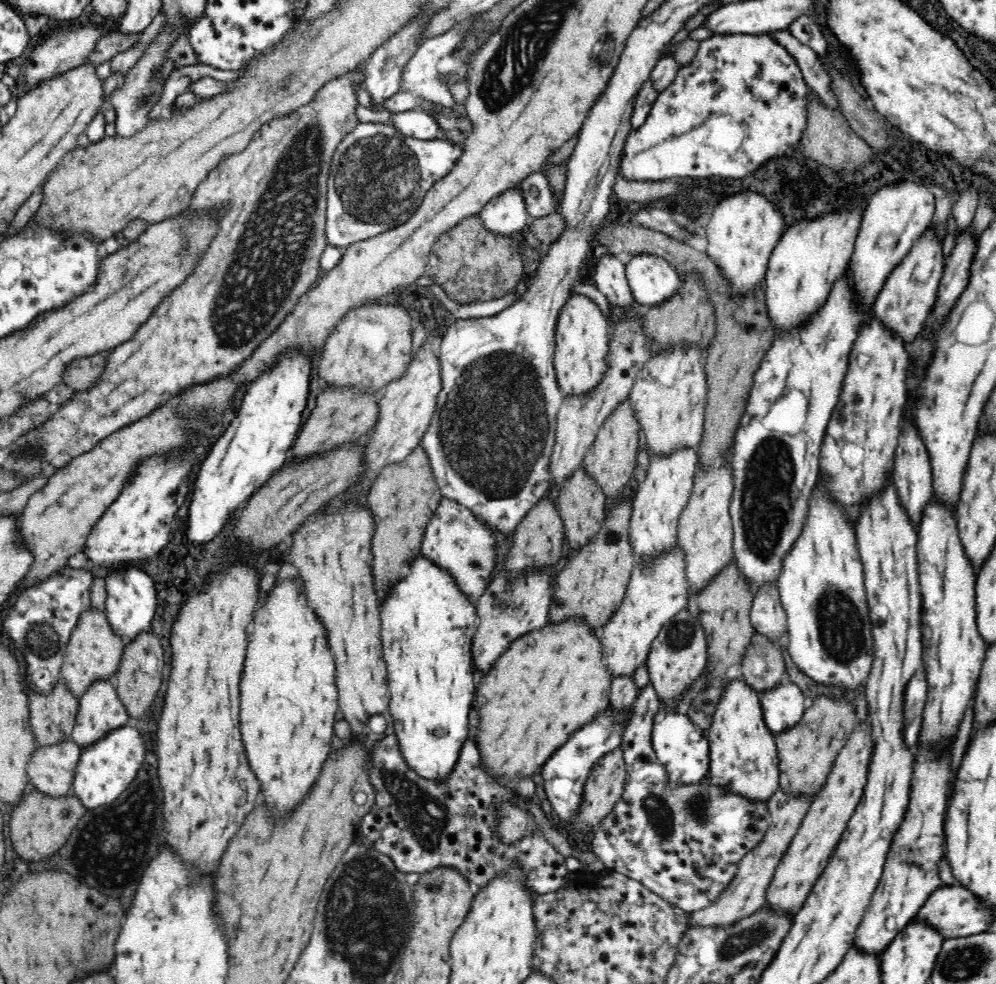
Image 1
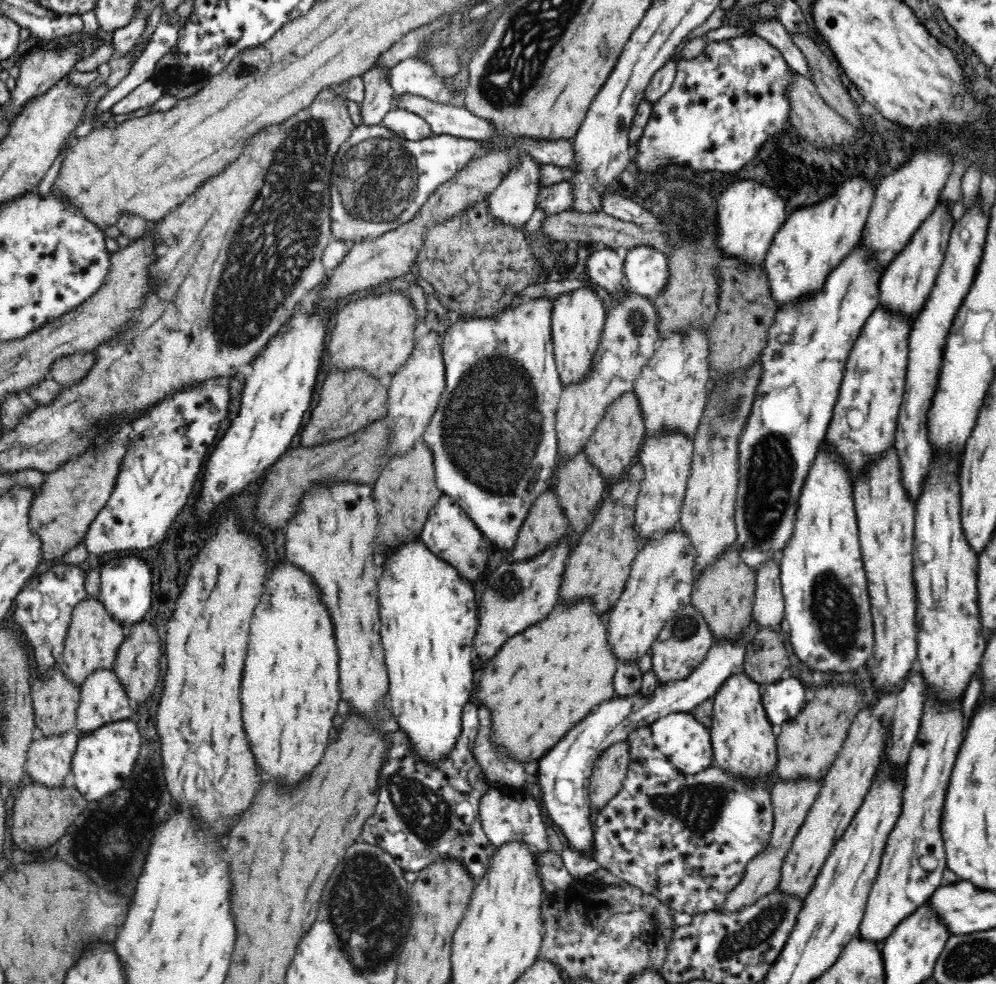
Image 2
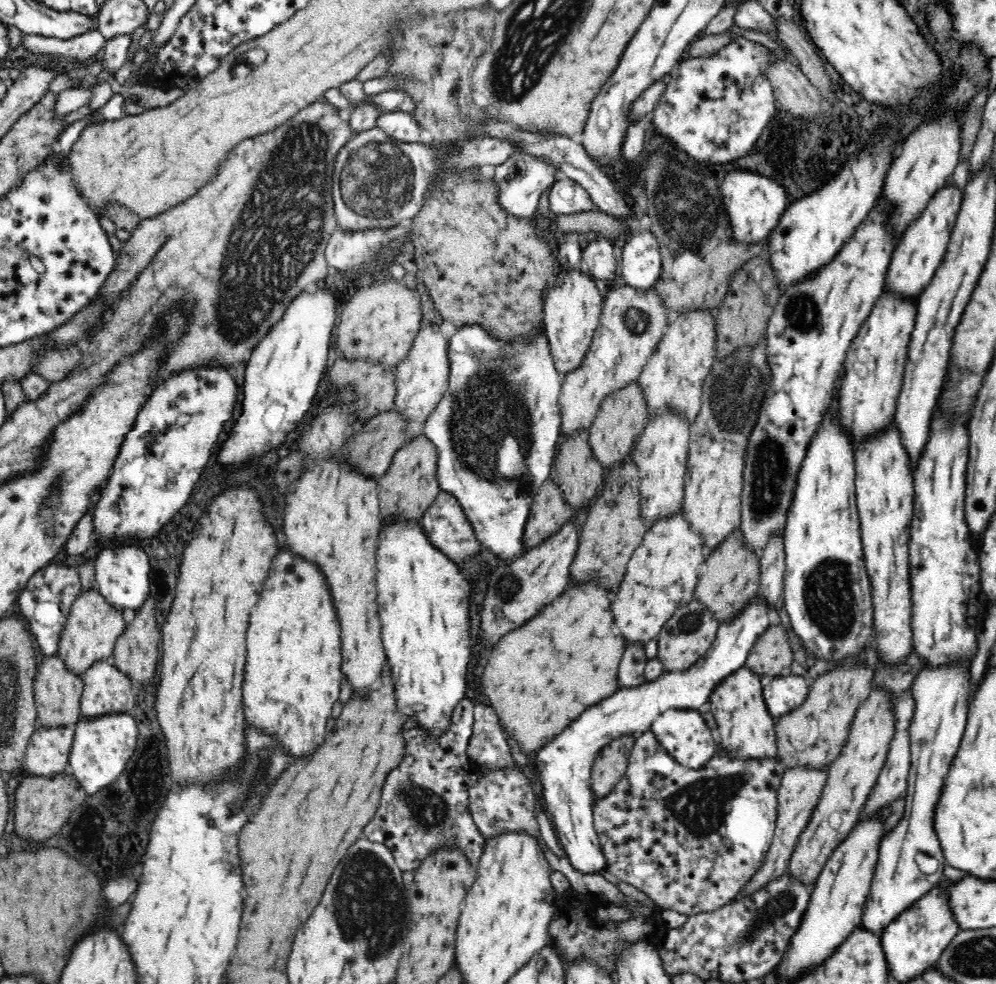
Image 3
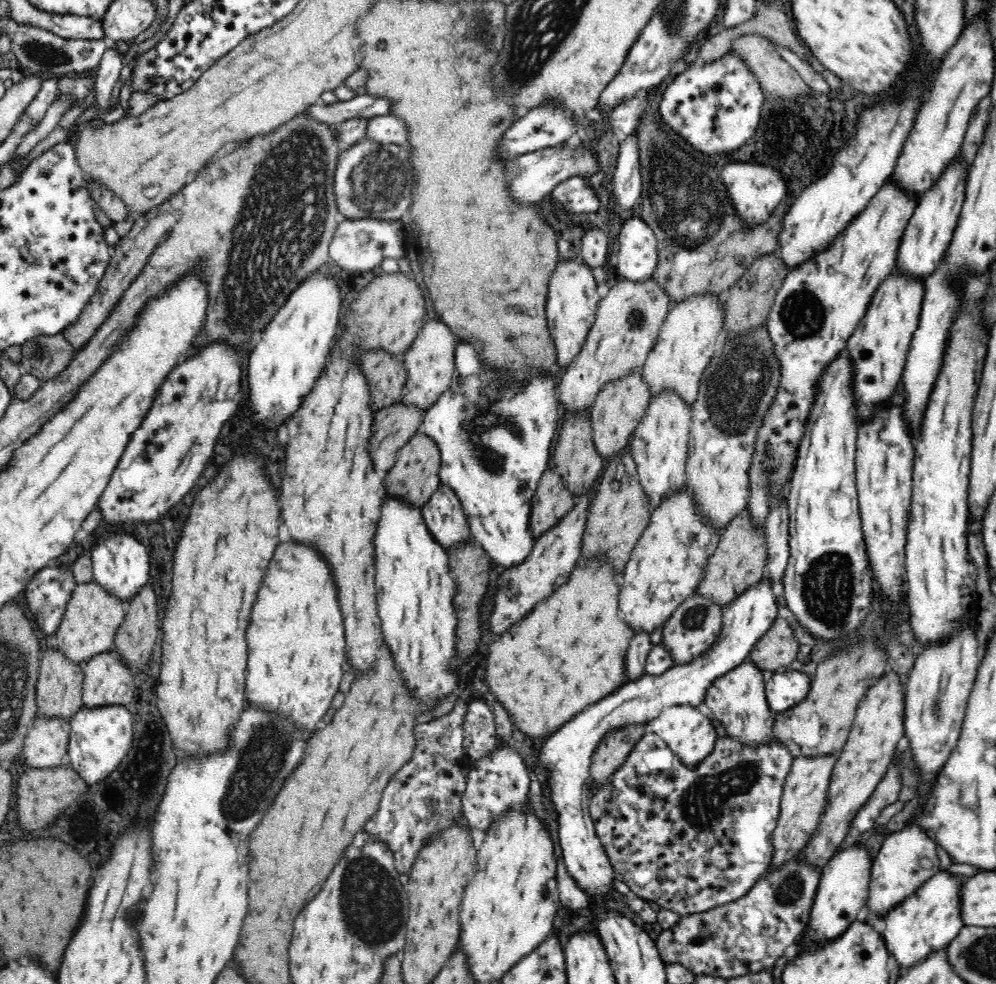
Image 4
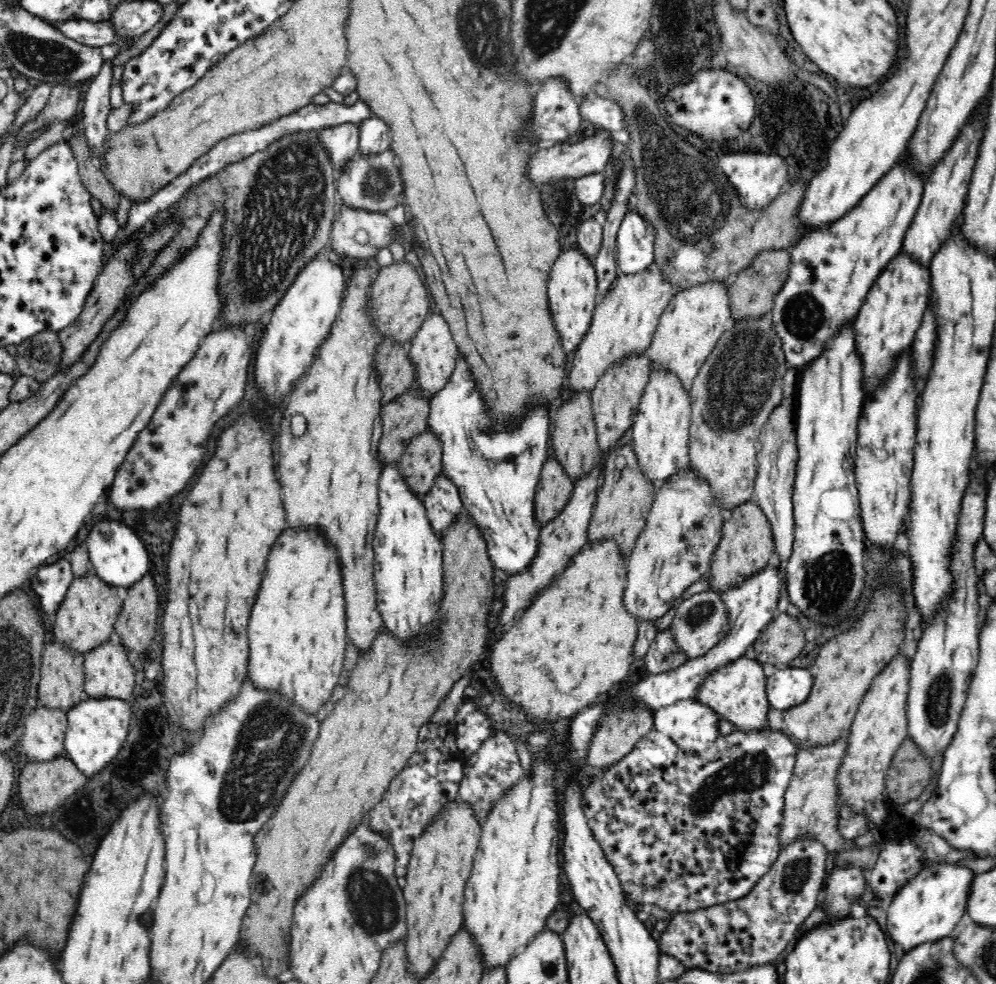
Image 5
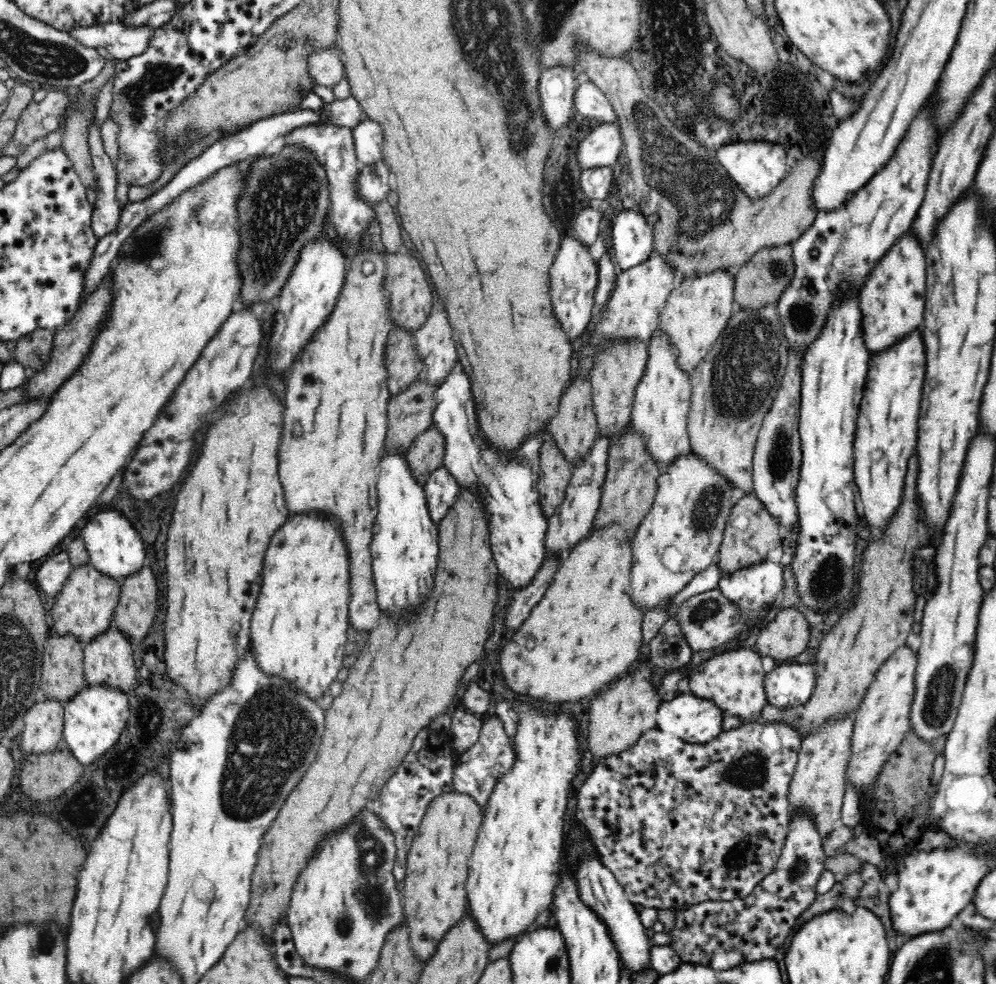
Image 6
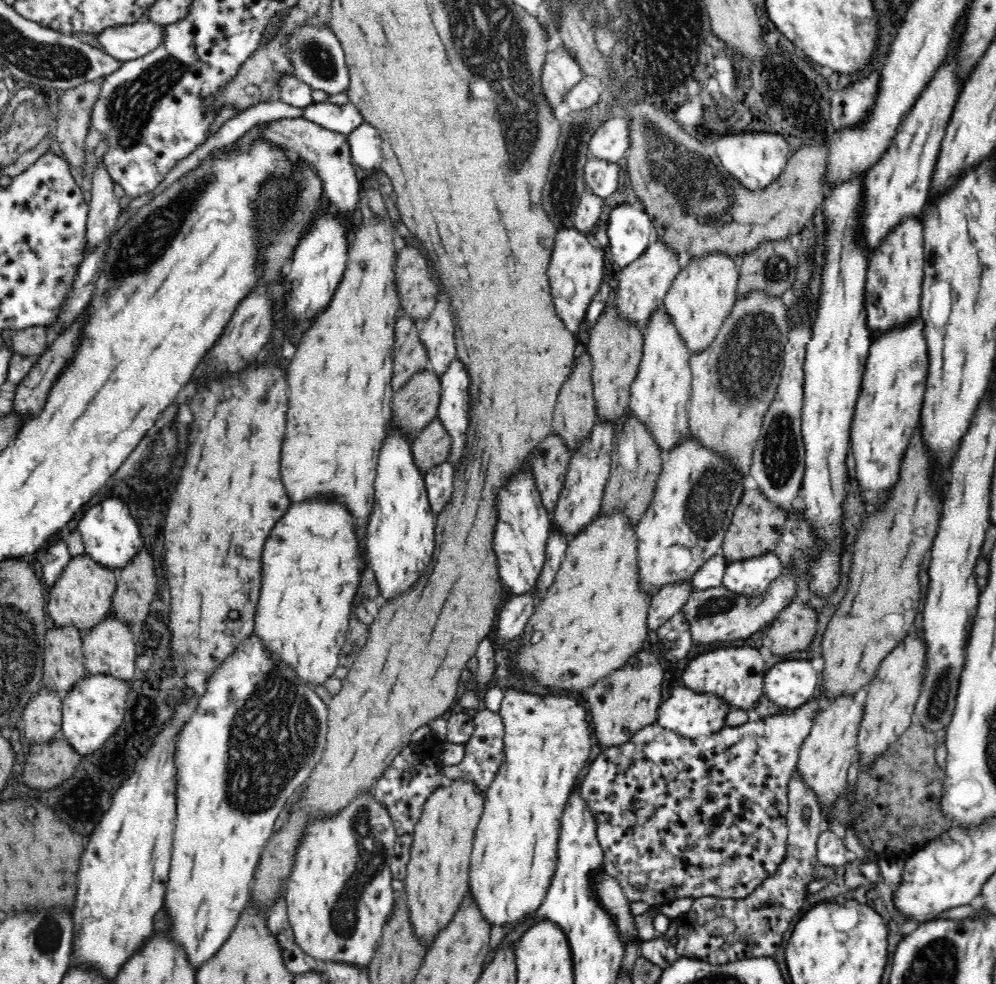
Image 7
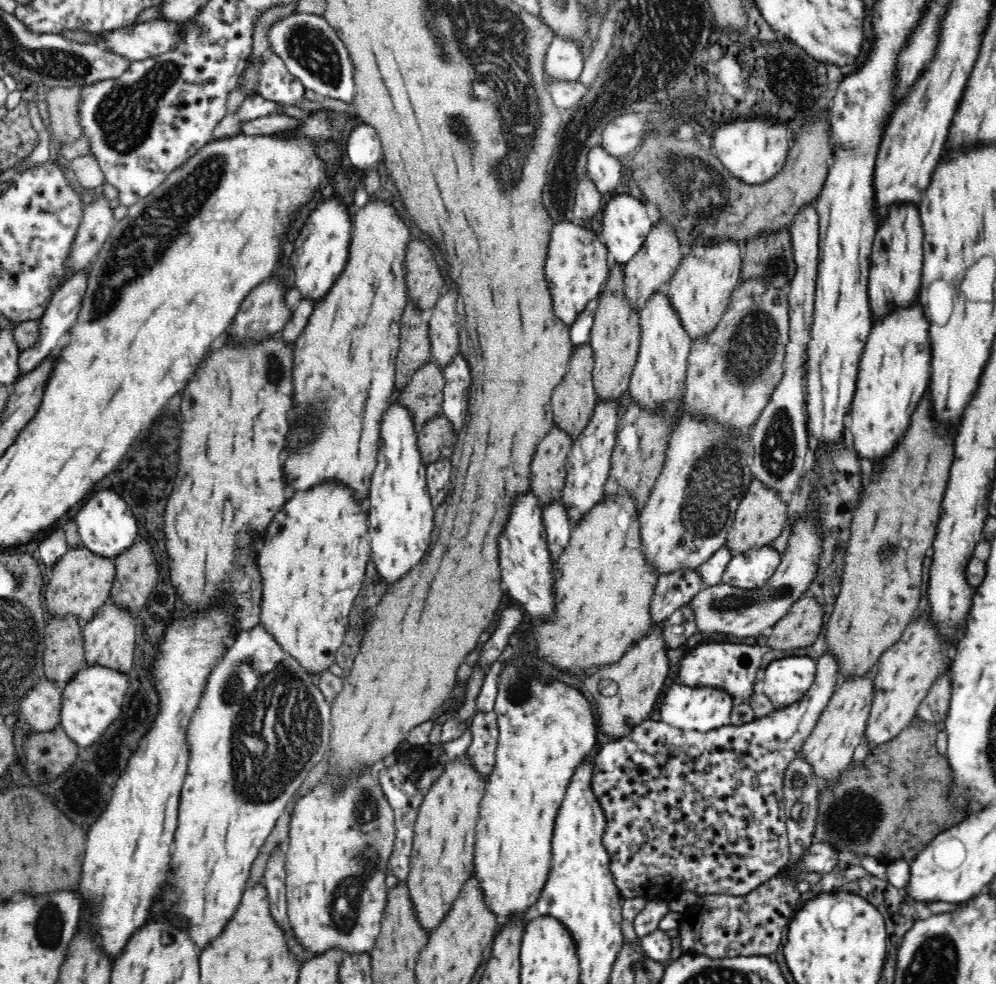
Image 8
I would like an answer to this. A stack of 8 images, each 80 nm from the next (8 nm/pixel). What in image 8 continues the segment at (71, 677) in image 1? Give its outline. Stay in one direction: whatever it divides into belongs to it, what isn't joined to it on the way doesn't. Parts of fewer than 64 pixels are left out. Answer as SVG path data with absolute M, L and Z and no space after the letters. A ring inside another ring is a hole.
M84 544L68 548L66 554L62 554L52 564L50 579L44 591L46 608L54 617L63 618L65 614L76 614L81 626L93 618L94 612L101 608L104 602L108 602L111 596L116 565L112 558L104 558L88 550Z

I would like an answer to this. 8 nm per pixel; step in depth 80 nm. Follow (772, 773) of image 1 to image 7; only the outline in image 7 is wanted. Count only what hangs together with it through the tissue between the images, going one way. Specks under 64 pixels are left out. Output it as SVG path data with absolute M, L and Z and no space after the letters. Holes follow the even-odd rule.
M750 646L709 647L688 660L681 679L684 686L696 692L711 692L725 698L730 708L754 709L763 695L767 668L757 648Z

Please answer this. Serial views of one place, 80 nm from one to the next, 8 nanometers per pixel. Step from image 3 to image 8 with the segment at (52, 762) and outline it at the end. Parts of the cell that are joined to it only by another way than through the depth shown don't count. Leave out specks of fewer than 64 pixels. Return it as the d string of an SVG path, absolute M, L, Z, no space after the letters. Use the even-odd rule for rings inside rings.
M40 678L30 686L19 704L19 713L26 718L33 732L54 730L61 724L63 688L51 678Z

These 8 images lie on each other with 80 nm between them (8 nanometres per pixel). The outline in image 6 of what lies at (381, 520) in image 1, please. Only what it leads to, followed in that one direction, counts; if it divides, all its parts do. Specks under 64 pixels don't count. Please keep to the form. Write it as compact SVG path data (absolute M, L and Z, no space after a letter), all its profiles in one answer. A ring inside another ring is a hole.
M432 424L407 447L405 457L418 483L424 485L430 474L443 466L445 446L445 436Z

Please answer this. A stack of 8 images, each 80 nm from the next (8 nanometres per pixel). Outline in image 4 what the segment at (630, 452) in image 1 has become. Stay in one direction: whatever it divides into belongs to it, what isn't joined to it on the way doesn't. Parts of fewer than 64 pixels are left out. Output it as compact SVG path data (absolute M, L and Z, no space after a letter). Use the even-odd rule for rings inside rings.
M643 369L631 371L627 376L602 386L591 407L591 425L596 450L605 460L628 449L630 436L646 413L650 398L650 389L644 381Z

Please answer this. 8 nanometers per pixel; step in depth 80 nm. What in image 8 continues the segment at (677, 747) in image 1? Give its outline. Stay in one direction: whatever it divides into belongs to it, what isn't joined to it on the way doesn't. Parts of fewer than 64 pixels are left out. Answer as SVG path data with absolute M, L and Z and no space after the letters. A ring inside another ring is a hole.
M680 682L671 685L665 692L664 700L659 705L657 718L670 726L681 730L706 732L716 730L730 723L730 712L732 712L731 694L726 690L714 686L686 686Z

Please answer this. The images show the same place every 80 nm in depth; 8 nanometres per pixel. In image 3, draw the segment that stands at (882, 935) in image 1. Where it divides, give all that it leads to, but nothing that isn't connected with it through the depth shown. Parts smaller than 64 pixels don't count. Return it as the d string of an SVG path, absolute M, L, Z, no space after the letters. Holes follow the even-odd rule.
M954 658L946 664L927 664L924 660L918 674L910 682L908 691L914 699L914 714L908 726L911 767L907 789L903 794L905 797L900 802L904 817L880 841L878 863L874 868L873 882L860 924L874 933L880 932L902 910L922 899L942 878L946 860L934 831L934 808L944 784L944 776L948 774L965 731L972 694L971 660ZM920 853L938 861L939 866L934 873L925 874L918 869L915 856Z

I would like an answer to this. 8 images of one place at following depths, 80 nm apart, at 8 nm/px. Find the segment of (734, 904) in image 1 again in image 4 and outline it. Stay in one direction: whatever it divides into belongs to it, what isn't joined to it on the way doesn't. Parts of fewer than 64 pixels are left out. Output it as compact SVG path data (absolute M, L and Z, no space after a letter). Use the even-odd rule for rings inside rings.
M832 752L794 758L781 796L780 814L772 839L774 840L774 860L769 868L776 868L791 860L810 844L811 838L820 832L829 799L830 779L838 757L839 752Z

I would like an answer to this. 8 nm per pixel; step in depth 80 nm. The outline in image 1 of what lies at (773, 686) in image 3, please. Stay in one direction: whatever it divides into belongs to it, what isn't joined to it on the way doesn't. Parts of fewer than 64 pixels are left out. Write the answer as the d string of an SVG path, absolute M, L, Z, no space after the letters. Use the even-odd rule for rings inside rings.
M789 679L760 692L763 717L772 733L798 725L808 701L802 689Z

